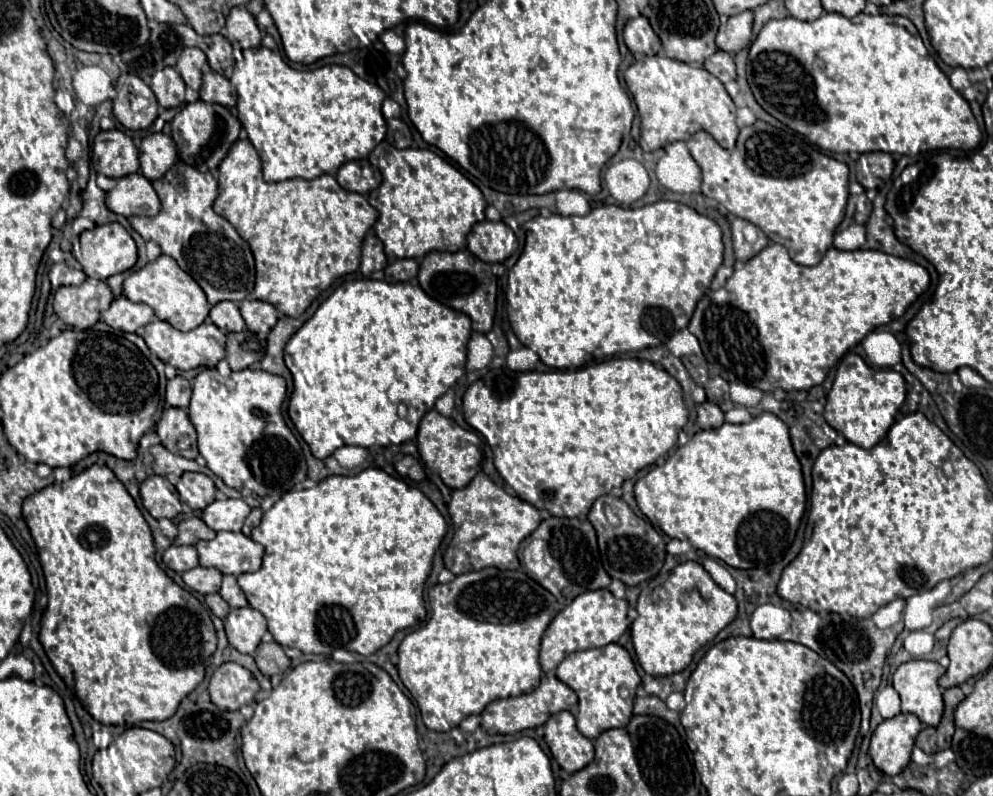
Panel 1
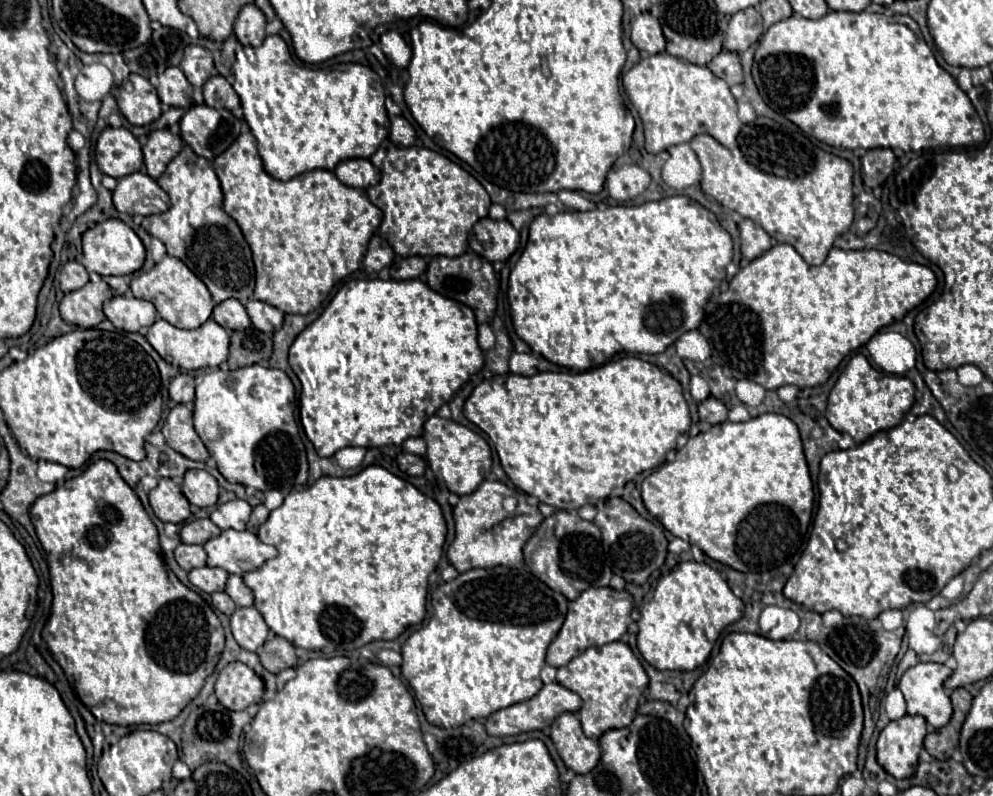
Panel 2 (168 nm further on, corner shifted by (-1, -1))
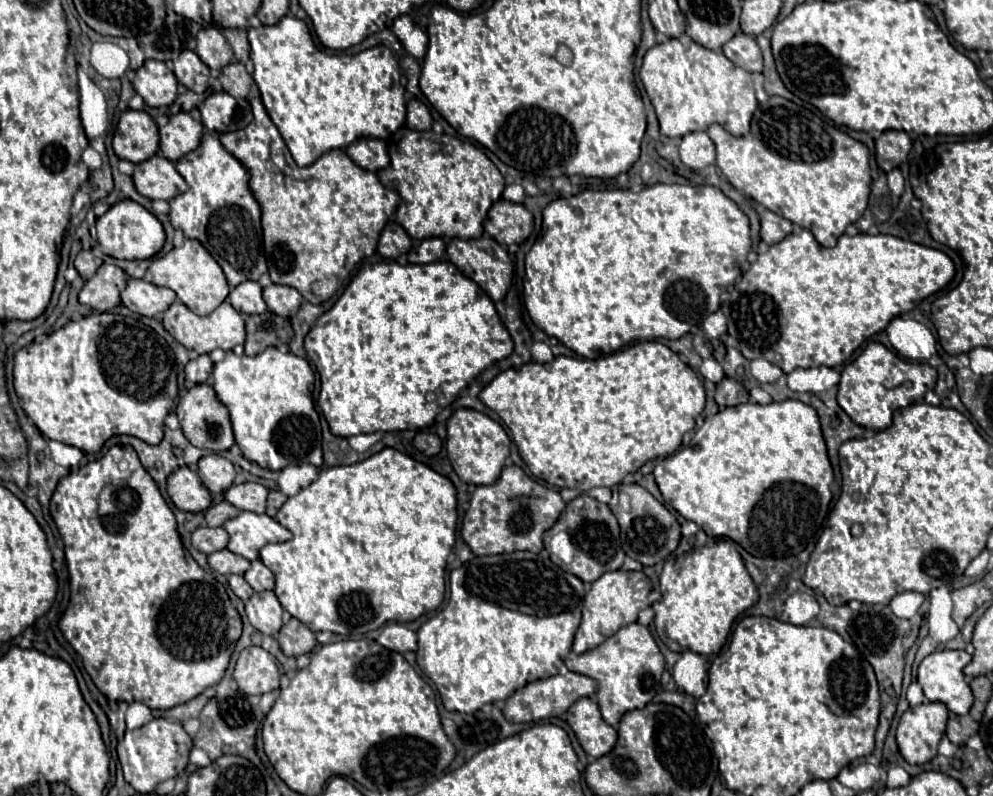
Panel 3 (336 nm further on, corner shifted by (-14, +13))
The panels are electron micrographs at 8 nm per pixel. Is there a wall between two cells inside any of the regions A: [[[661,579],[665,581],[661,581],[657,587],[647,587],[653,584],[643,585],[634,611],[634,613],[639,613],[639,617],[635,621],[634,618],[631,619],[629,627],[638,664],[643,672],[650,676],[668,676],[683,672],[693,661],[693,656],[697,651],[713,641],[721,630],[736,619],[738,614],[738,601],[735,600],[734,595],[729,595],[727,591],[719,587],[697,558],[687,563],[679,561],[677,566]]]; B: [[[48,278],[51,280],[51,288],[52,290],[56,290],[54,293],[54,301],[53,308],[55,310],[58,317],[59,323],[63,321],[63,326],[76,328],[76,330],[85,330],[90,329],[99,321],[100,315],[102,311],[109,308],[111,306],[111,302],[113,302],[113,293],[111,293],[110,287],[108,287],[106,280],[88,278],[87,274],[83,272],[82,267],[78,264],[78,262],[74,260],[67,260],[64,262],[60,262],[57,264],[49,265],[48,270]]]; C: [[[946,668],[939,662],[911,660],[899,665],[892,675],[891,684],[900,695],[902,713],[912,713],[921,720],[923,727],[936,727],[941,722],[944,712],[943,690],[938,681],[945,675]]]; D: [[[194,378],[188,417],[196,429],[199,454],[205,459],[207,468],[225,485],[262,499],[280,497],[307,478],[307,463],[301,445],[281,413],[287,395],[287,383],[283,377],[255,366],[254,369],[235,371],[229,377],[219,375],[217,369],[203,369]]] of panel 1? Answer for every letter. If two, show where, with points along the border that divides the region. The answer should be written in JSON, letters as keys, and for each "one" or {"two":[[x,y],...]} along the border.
{"A":"one","B":{"two":[[87,278],[79,284],[63,285],[56,290]]},"C":"one","D":"one"}

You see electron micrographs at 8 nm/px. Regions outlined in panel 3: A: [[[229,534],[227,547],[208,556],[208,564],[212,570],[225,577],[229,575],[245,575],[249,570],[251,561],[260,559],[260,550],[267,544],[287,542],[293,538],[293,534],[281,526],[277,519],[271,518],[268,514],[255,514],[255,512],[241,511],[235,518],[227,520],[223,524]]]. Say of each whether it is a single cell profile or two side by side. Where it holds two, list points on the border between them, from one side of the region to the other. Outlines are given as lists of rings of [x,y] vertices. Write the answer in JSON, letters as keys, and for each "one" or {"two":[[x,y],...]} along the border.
{"A":{"two":[[227,547],[230,551],[243,555],[250,561]]}}

